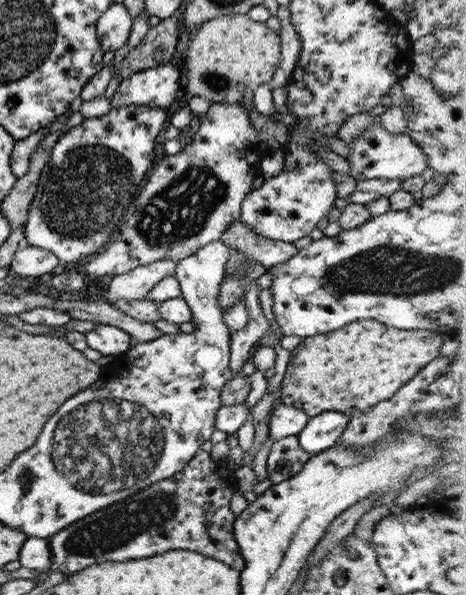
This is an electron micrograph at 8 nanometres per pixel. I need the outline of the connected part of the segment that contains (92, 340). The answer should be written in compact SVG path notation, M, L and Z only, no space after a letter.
M99 324L84 335L87 347L100 352L102 356L115 357L130 348L130 337L120 329L107 324Z

